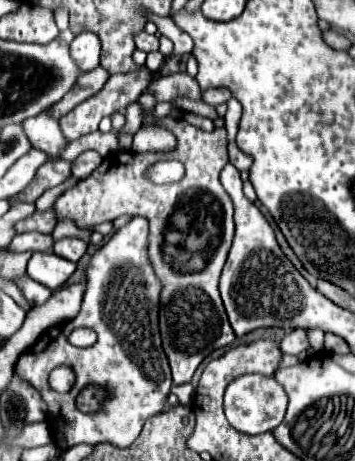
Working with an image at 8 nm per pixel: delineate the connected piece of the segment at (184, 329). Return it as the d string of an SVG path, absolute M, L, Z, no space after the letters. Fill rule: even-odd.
M153 93L145 95L145 125L157 125L175 133L177 145L167 153L115 153L75 187L65 191L53 203L57 221L71 219L77 227L95 227L114 221L123 213L143 215L149 219L149 257L157 277L163 283L159 327L163 349L167 353L173 383L189 383L199 363L215 349L231 345L235 333L227 321L219 297L219 275L225 265L233 241L233 203L225 193L219 173L229 163L227 159L227 131L203 131L183 119L153 117L157 99ZM175 159L185 167L185 175L177 183L153 185L147 179L147 169L159 161Z

